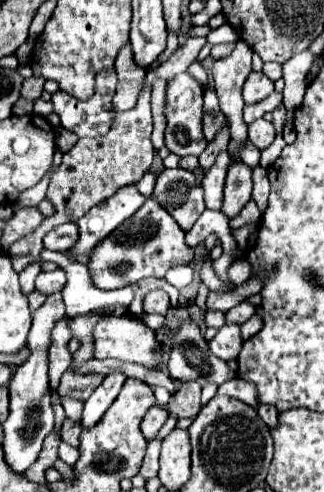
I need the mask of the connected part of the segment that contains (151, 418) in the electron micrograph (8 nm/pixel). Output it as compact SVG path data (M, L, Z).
M153 407L153 409L149 409L147 415L143 417L143 421L141 421L141 431L145 433L147 439L153 439L153 437L157 437L157 433L161 431L161 427L165 425L167 419L169 419L169 413L167 413L165 409Z

